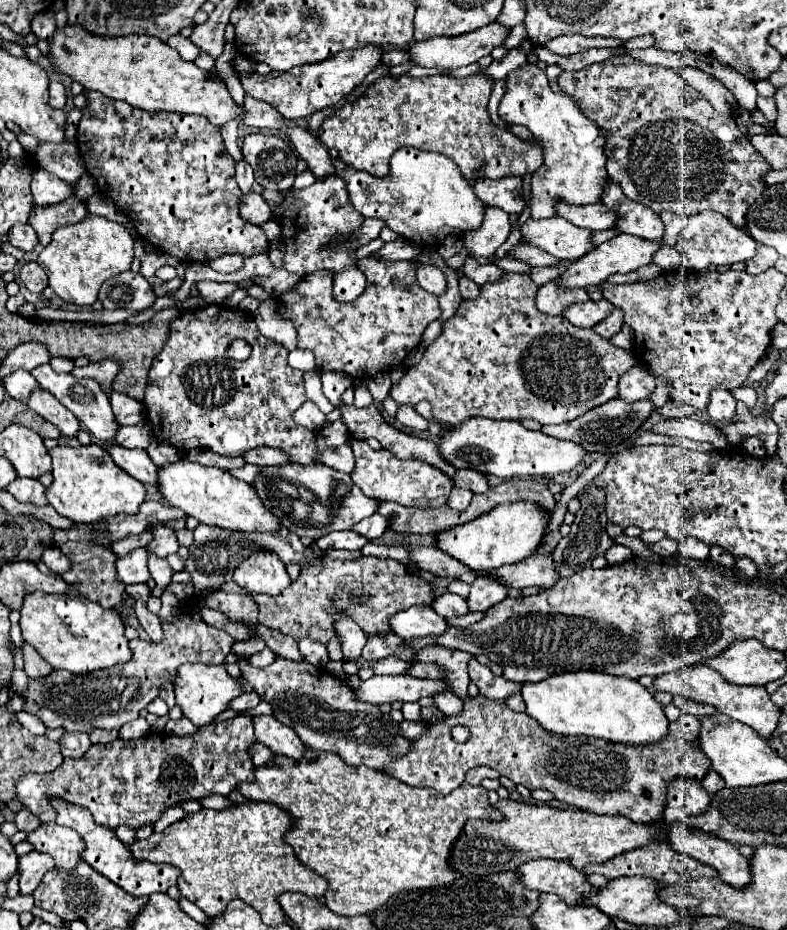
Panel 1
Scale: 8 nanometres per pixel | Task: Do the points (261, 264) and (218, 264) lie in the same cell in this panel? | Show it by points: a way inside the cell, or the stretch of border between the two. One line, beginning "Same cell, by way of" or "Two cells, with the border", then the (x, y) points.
Two cells, with the border (220, 273), (228, 274), (240, 271), (240, 269), (244, 267), (244, 258)

